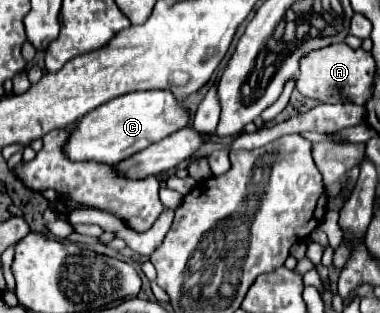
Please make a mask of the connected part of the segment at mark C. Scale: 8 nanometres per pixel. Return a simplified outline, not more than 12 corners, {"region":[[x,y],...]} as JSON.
{"region":[[169,90],[75,122],[65,154],[119,164],[189,124]]}

